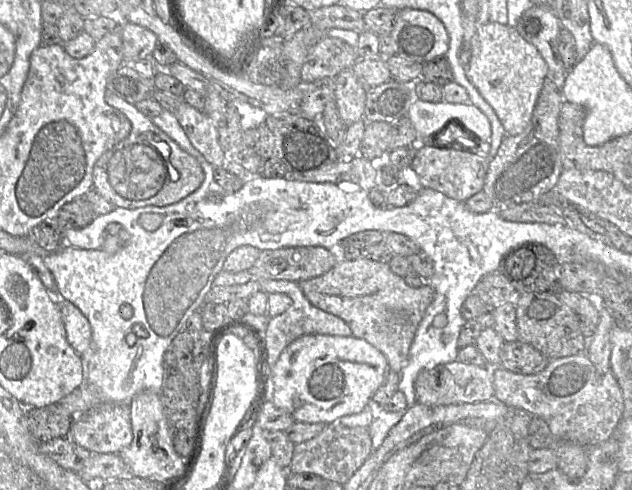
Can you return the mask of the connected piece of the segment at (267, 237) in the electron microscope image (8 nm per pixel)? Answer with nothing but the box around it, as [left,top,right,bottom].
[43,109,612,407]

